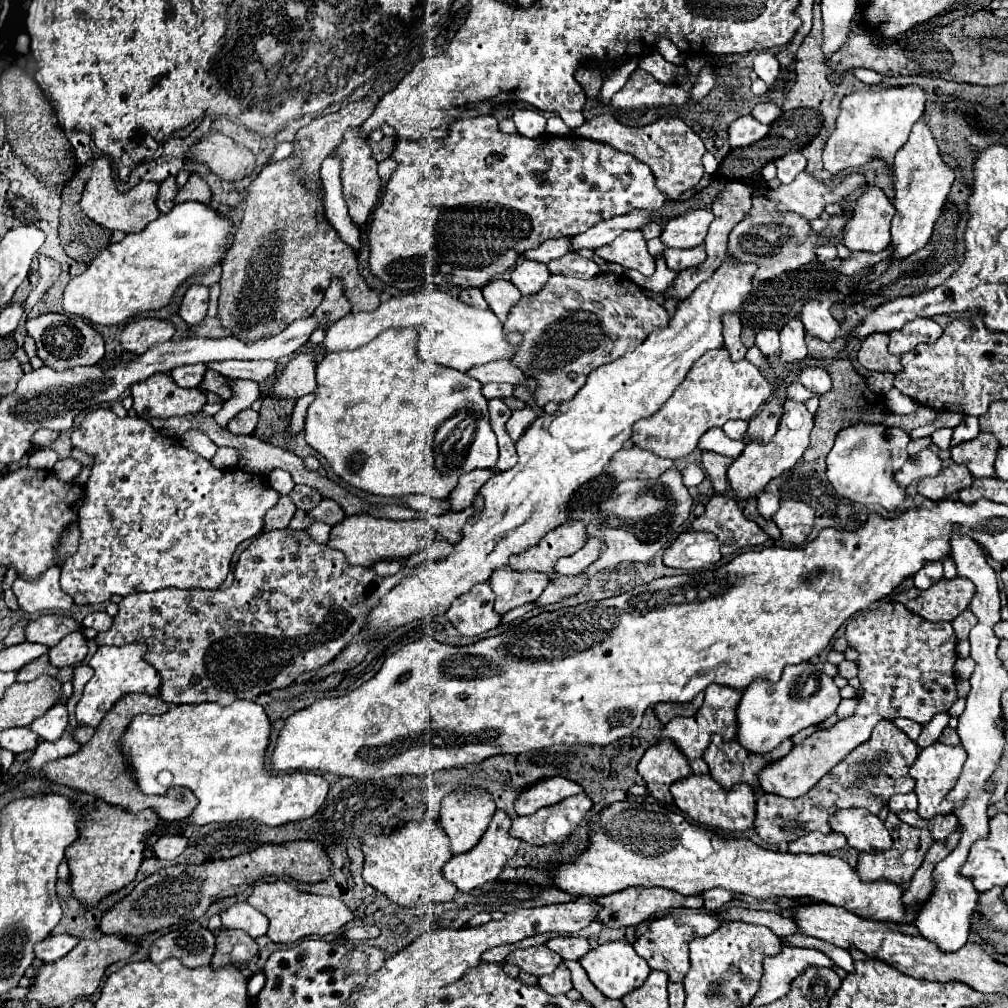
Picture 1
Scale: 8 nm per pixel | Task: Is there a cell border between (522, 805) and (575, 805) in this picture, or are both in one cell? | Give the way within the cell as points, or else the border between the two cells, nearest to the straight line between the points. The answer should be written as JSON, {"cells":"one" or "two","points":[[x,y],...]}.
{"cells":"two","points":[[518,816],[532,815],[536,810],[553,806],[583,791]]}

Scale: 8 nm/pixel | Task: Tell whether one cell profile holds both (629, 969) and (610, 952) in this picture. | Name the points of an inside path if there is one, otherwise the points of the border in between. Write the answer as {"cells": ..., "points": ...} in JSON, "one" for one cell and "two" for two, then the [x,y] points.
{"cells":"one","points":[[631,966]]}

